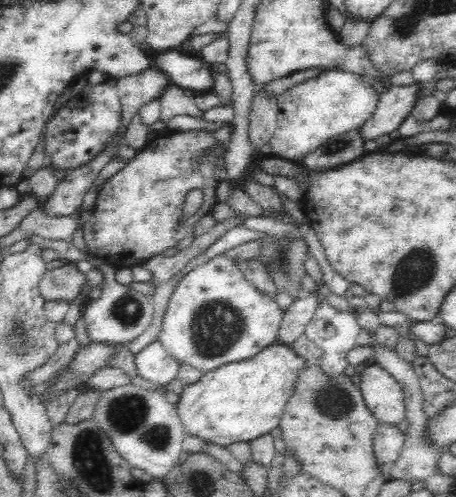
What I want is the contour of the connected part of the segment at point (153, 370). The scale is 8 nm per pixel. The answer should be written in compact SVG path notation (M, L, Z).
M156 339L135 354L136 376L140 382L163 390L177 378L180 362Z

